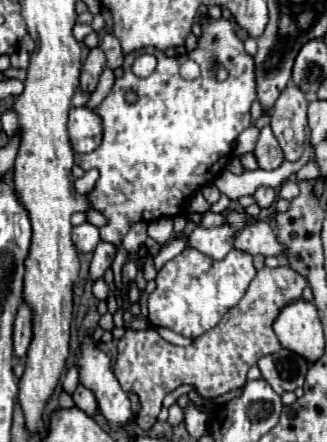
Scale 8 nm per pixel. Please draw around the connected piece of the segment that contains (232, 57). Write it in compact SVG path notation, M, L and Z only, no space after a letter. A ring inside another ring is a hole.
M203 16L201 20L201 36L197 40L197 48L193 52L187 52L185 56L167 56L163 50L157 48L143 48L135 50L129 56L125 56L123 64L123 76L115 80L115 86L111 94L99 104L95 110L101 116L103 122L103 142L97 150L91 154L77 154L75 164L79 164L83 170L97 168L99 170L99 180L95 188L91 190L91 204L95 210L103 212L109 220L107 226L101 228L101 240L115 242L117 246L121 244L123 236L127 234L129 226L145 220L151 222L161 216L177 216L183 214L191 196L205 184L211 184L221 170L231 160L233 146L237 136L251 126L251 116L249 108L253 100L257 98L257 88L255 88L255 60L249 56L243 48L243 40L233 30L231 20L221 18L213 20L209 16ZM141 54L153 54L157 58L157 68L151 76L139 78L133 74L131 64L137 56ZM185 60L195 60L201 68L199 78L195 80L185 80L179 74L179 68L183 66ZM213 60L221 62L225 70L229 72L225 82L217 82L213 78L211 64ZM135 90L139 100L137 104L127 104L125 102L125 92Z

